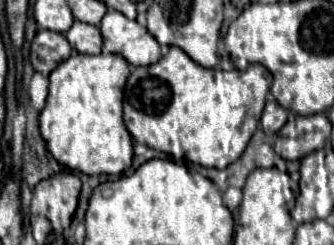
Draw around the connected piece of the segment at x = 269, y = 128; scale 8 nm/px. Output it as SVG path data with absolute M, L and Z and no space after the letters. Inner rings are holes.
M269 99L261 117L263 131L267 135L275 135L285 125L285 121L287 121L287 111L275 99Z

